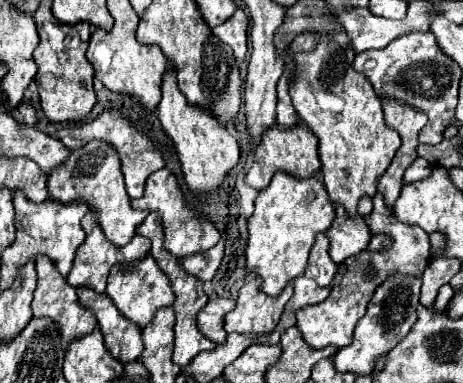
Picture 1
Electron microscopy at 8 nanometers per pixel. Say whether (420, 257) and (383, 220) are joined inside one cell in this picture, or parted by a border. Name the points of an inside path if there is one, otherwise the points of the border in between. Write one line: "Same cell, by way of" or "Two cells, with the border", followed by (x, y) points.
Same cell, by way of (400, 236)

